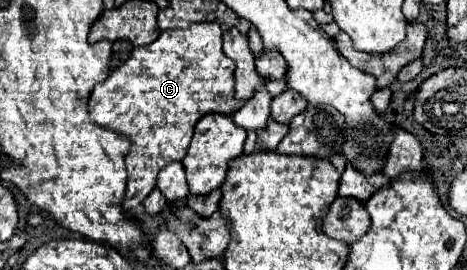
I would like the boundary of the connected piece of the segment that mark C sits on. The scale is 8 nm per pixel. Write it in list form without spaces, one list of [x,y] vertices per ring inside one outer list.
[[[195,23],[191,29],[173,29],[161,31],[161,35],[143,47],[135,47],[131,57],[115,69],[105,81],[97,83],[89,97],[89,115],[93,123],[115,131],[131,141],[131,151],[125,155],[129,179],[123,199],[125,211],[135,211],[141,207],[145,197],[155,189],[157,175],[163,167],[173,161],[183,161],[187,155],[193,127],[205,113],[223,113],[231,115],[241,107],[241,101],[233,97],[233,71],[235,63],[221,49],[221,27],[219,23]]]

